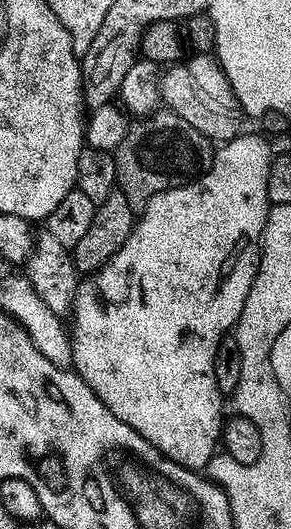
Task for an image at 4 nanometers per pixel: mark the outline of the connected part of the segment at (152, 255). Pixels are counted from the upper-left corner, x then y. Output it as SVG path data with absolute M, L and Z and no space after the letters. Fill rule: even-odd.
M240 134L226 141L216 151L208 172L204 172L190 184L157 194L157 198L153 198L136 219L135 228L129 234L125 246L121 246L121 250L113 254L111 261L94 273L93 278L88 279L91 280L88 284L86 281L80 287L73 314L75 328L73 324L71 362L74 371L90 386L93 394L97 394L97 398L101 398L101 402L105 402L105 406L109 406L109 410L113 410L113 414L117 414L117 418L125 422L125 426L133 426L133 430L137 430L137 434L141 434L141 438L148 440L161 454L192 470L206 469L207 463L217 455L217 449L220 447L225 415L223 416L223 396L219 393L219 380L215 377L215 359L219 356L219 343L222 342L223 335L226 332L228 335L234 329L245 306L245 298L249 298L249 290L259 273L263 227L269 211L267 179L273 157L268 137L263 134L256 135Z

